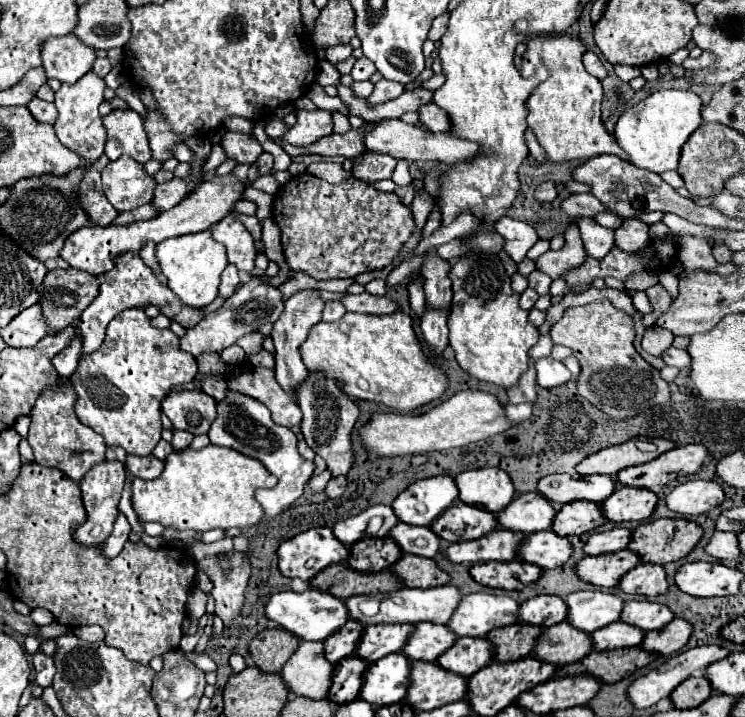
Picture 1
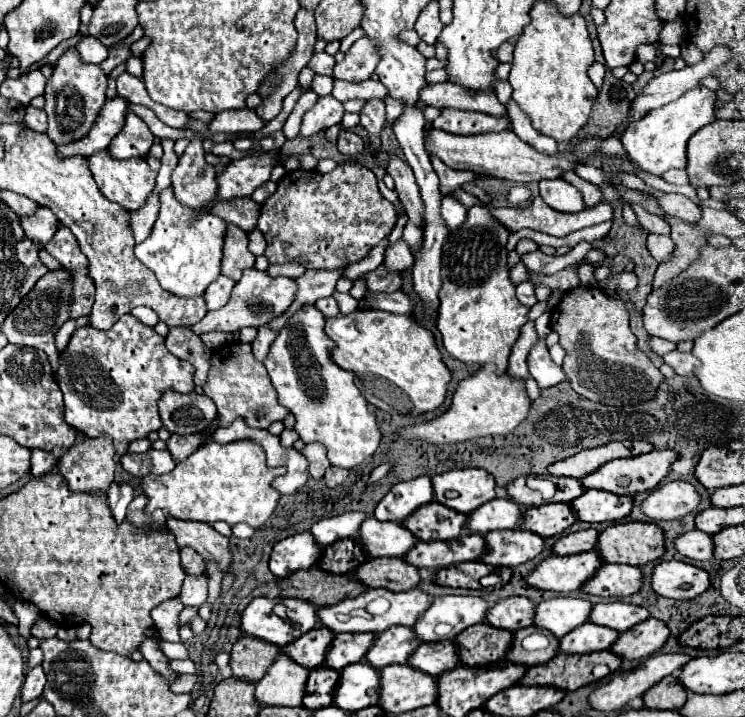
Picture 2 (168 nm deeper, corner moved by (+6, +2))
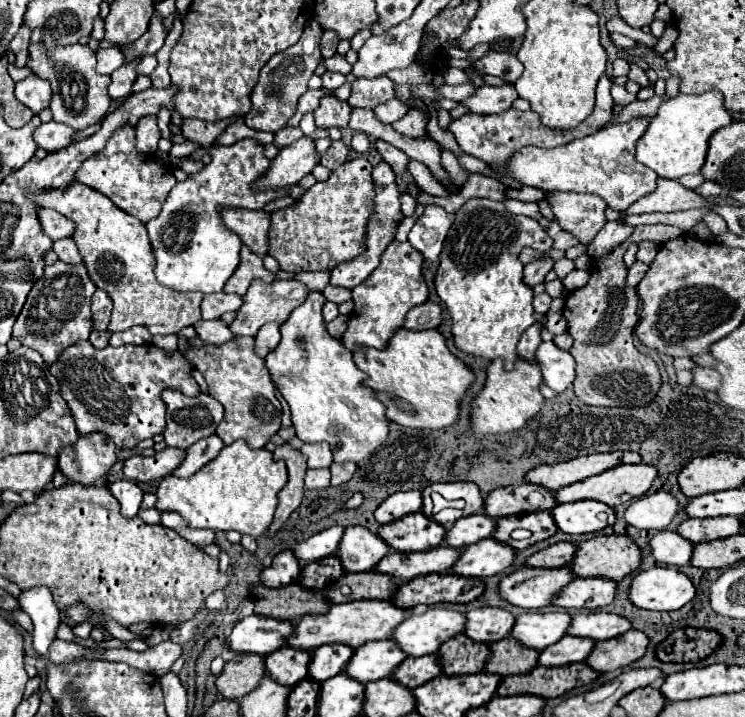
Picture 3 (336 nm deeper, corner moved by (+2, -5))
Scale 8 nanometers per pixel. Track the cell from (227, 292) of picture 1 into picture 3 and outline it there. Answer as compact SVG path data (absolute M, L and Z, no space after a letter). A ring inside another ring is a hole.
M206 294L200 308L202 308L202 320L218 320L224 312L236 312L242 306L242 298L236 294Z

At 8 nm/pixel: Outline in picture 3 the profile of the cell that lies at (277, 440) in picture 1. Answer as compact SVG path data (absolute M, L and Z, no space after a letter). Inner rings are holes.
M316 468L306 472L306 488L328 488L330 486L330 468Z

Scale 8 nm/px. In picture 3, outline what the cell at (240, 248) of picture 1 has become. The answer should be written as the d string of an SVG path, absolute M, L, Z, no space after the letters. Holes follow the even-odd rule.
M242 248L242 262L240 262L240 268L230 276L228 284L224 286L224 292L234 292L234 294L240 294L244 296L248 286L254 282L254 280L262 280L266 284L272 284L274 282L274 274L268 272L264 268L264 262L260 256L256 256L250 248Z

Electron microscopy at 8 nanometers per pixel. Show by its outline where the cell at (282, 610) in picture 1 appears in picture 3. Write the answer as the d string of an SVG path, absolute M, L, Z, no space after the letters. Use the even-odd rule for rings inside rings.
M252 614L234 624L226 644L232 652L266 656L284 646L284 636L288 636L288 632L292 632L292 622Z

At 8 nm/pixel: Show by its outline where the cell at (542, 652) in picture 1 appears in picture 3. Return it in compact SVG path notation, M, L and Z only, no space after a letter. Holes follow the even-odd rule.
M512 638L492 642L484 672L498 676L530 672L536 666L536 654L536 650L524 648L522 644L516 644Z

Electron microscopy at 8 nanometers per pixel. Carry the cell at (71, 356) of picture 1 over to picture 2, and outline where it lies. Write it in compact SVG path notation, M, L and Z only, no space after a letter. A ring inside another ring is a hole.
M88 317L68 319L68 321L54 333L54 341L56 341L56 349L58 349L58 353L64 353L64 349L66 349L68 343L70 343L72 333L74 333L78 327L82 327L82 325L88 325Z

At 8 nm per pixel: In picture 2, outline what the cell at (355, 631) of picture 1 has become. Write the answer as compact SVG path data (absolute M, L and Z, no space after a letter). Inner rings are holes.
M318 627L312 633L306 633L298 641L294 641L292 645L286 645L282 649L282 653L290 653L290 657L296 663L300 663L308 669L314 669L314 667L320 667L324 663L326 653L332 645L332 639L334 639L334 635L330 629Z

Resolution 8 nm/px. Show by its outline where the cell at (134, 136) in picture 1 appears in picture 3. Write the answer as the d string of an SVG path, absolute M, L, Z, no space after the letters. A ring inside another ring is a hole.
M144 116L140 118L140 122L136 124L136 148L140 148L140 152L156 152L160 140L160 130L156 124L156 116Z

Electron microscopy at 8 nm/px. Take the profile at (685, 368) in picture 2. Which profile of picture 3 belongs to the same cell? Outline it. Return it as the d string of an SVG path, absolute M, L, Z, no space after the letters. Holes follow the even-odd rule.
M698 366L698 368L692 370L692 374L694 374L694 384L704 388L704 390L714 390L716 392L722 384L722 376L714 368Z

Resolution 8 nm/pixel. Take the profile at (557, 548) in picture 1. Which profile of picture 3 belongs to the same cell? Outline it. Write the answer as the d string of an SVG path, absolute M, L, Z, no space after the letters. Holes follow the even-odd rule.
M486 538L462 548L450 572L464 578L488 578L508 568L514 562L514 552L516 550L506 544Z

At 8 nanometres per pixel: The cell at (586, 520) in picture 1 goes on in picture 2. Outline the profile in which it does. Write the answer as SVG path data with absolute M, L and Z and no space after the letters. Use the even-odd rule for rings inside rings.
M548 503L548 505L540 505L540 507L528 507L524 511L524 525L520 525L520 527L526 531L532 531L536 535L542 535L542 537L552 537L552 535L564 533L574 521L576 521L576 513L570 503Z

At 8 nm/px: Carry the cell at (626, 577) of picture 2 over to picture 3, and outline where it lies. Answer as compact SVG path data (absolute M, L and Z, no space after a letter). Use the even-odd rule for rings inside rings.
M576 578L570 580L554 598L552 606L558 608L588 608L596 610L600 606L606 606L616 596L616 582L612 580L584 580Z

